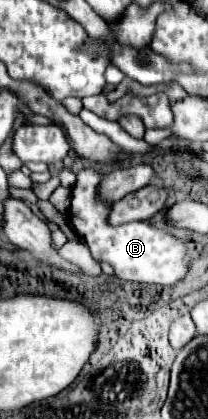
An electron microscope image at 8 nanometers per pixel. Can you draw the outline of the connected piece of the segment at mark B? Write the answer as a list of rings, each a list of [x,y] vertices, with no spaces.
[[[85,169],[77,173],[77,183],[73,185],[73,199],[69,207],[69,219],[75,225],[77,235],[89,247],[95,261],[109,263],[119,279],[153,283],[153,285],[173,285],[187,273],[187,247],[183,241],[165,233],[163,229],[151,227],[147,221],[133,221],[125,225],[111,227],[107,223],[109,205],[95,201],[95,189],[103,175]]]

